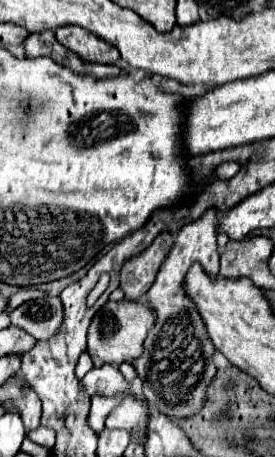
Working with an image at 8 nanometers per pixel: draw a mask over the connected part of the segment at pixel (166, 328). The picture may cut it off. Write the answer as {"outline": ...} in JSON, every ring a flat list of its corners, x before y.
{"outline":[[213,209,189,225,185,225,175,239,155,283,147,291,149,307,155,311,157,321,145,339,145,347,139,359,129,361,137,377,143,381,143,397,157,405,159,413,175,419,187,419,201,411,207,387,211,385,217,367,213,363,215,347,205,331,205,323,195,307,195,303,185,295,185,275,193,263,201,263,203,271,215,279,219,271,217,253,217,213]]}

